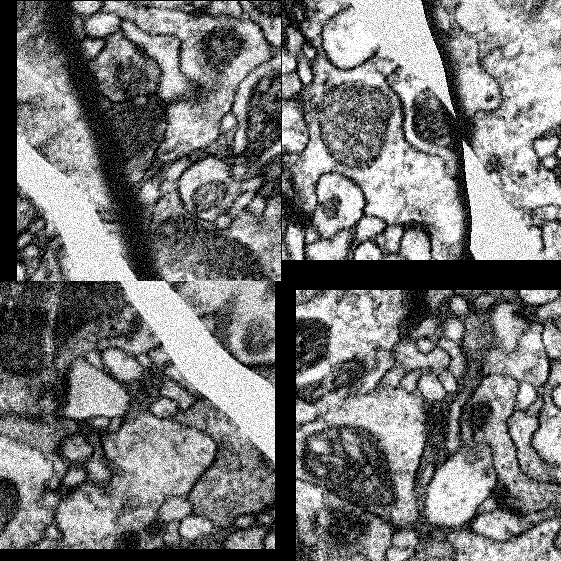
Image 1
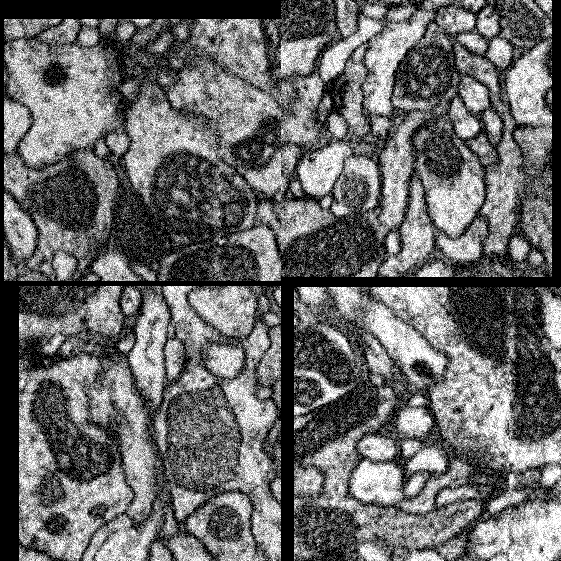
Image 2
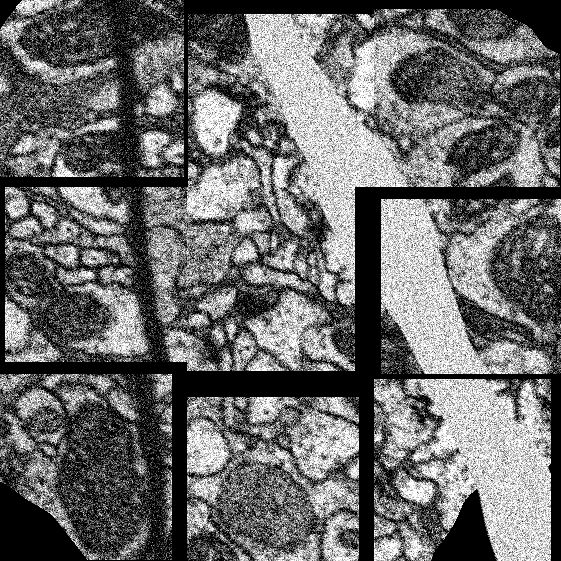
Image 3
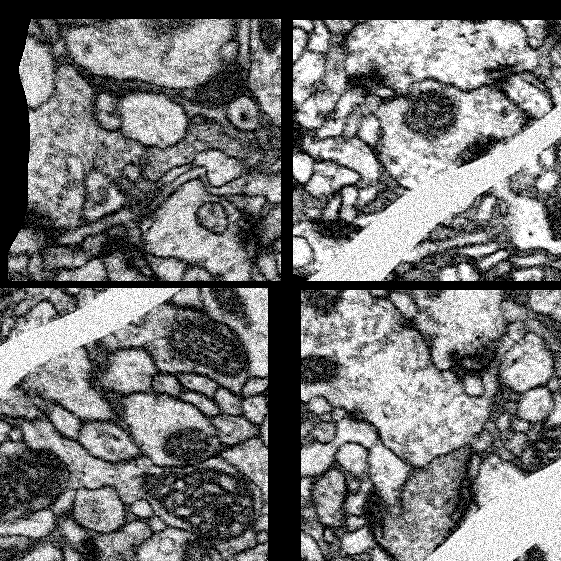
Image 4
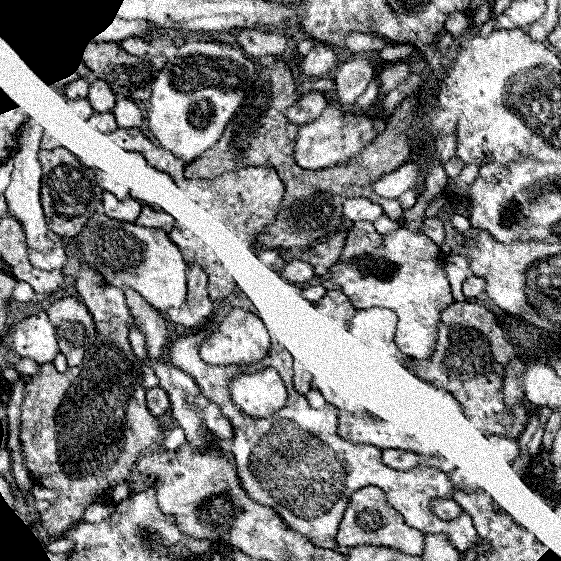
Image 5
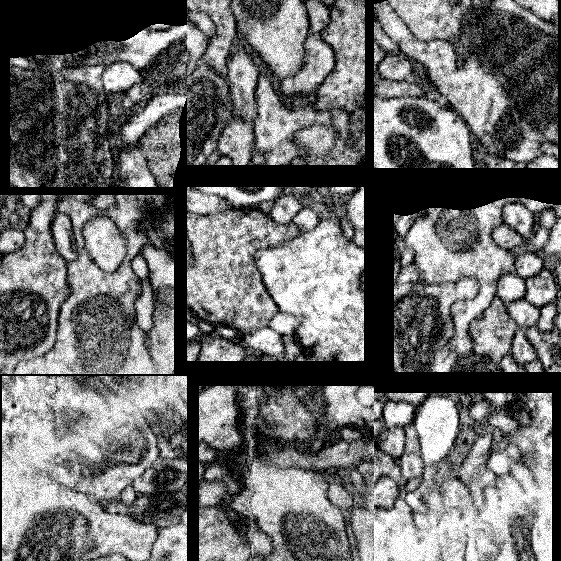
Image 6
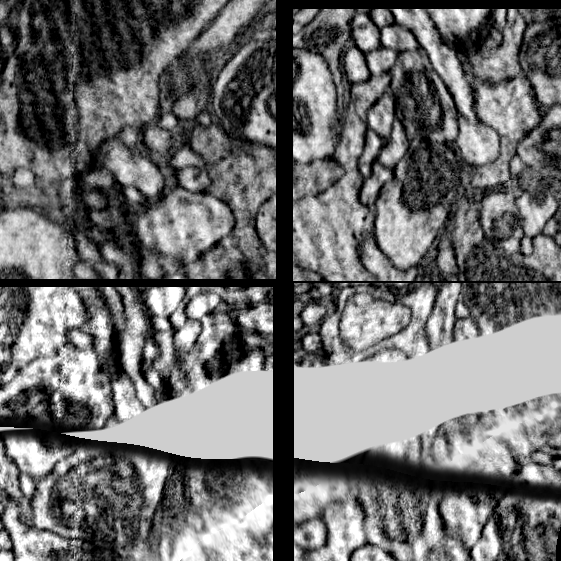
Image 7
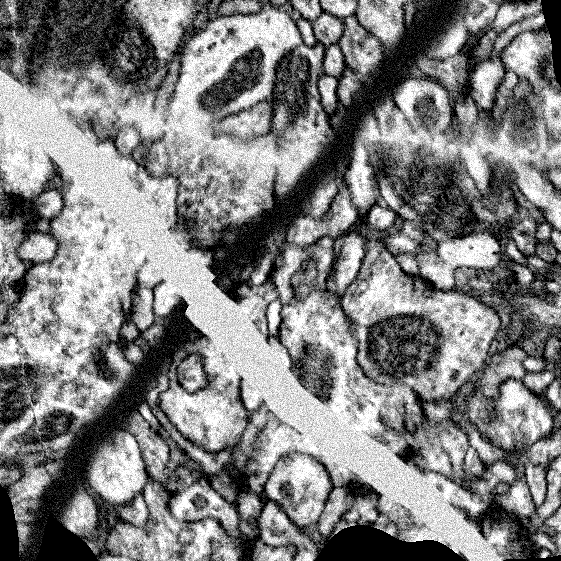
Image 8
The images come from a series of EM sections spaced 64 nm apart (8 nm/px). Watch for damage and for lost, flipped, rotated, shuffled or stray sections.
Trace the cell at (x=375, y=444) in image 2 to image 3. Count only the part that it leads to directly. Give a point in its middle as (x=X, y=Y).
(x=176, y=153)

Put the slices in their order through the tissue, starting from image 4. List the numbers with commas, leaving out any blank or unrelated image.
4, 8, 6, 1, 3, 7, 5, 2

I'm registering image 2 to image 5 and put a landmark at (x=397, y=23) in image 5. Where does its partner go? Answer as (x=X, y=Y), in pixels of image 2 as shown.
(x=501, y=436)

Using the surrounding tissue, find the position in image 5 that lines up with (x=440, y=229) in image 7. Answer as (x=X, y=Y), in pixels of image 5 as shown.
(x=123, y=294)

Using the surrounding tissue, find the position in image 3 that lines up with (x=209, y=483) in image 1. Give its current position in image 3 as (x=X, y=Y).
(x=205, y=235)

